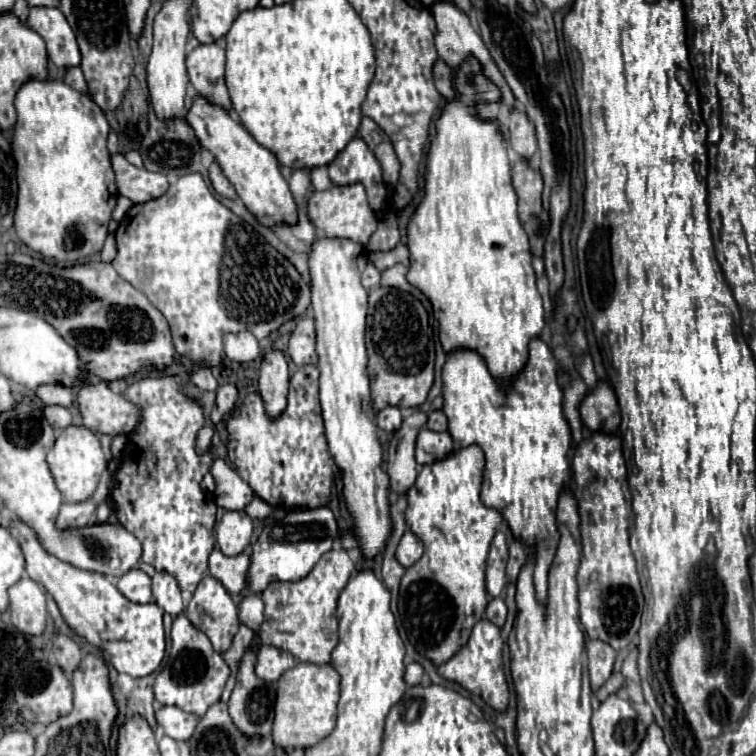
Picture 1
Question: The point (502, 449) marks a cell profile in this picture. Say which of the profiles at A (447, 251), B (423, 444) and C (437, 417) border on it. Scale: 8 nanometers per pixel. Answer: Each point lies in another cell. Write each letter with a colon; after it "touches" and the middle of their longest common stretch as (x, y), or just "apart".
A: touches (488, 369)
B: touches (452, 438)
C: touches (446, 418)

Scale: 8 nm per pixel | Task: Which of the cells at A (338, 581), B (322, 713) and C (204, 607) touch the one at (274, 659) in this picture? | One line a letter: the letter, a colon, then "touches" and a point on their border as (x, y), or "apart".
A: touches (280, 648)
B: touches (286, 670)
C: apart

